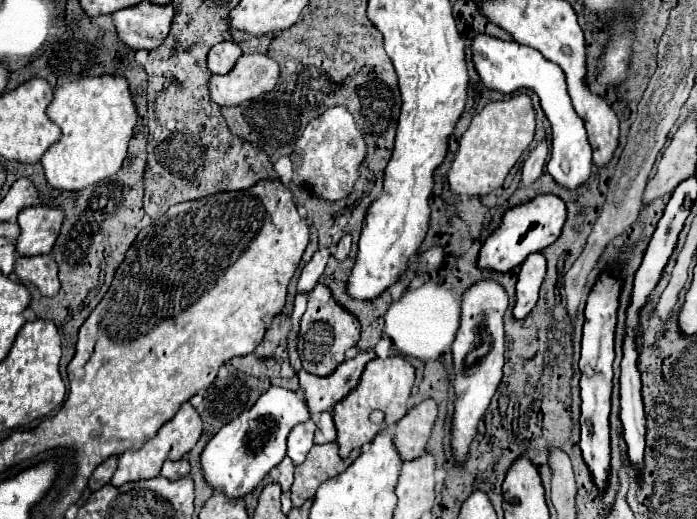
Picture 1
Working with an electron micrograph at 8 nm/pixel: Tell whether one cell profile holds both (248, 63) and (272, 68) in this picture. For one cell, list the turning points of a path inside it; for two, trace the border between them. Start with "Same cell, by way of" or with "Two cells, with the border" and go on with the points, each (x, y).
Same cell, by way of (260, 62)

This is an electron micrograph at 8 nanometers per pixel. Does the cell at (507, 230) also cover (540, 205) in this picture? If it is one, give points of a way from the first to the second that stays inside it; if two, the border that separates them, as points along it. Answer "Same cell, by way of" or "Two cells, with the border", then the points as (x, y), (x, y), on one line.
Same cell, by way of (524, 222)

